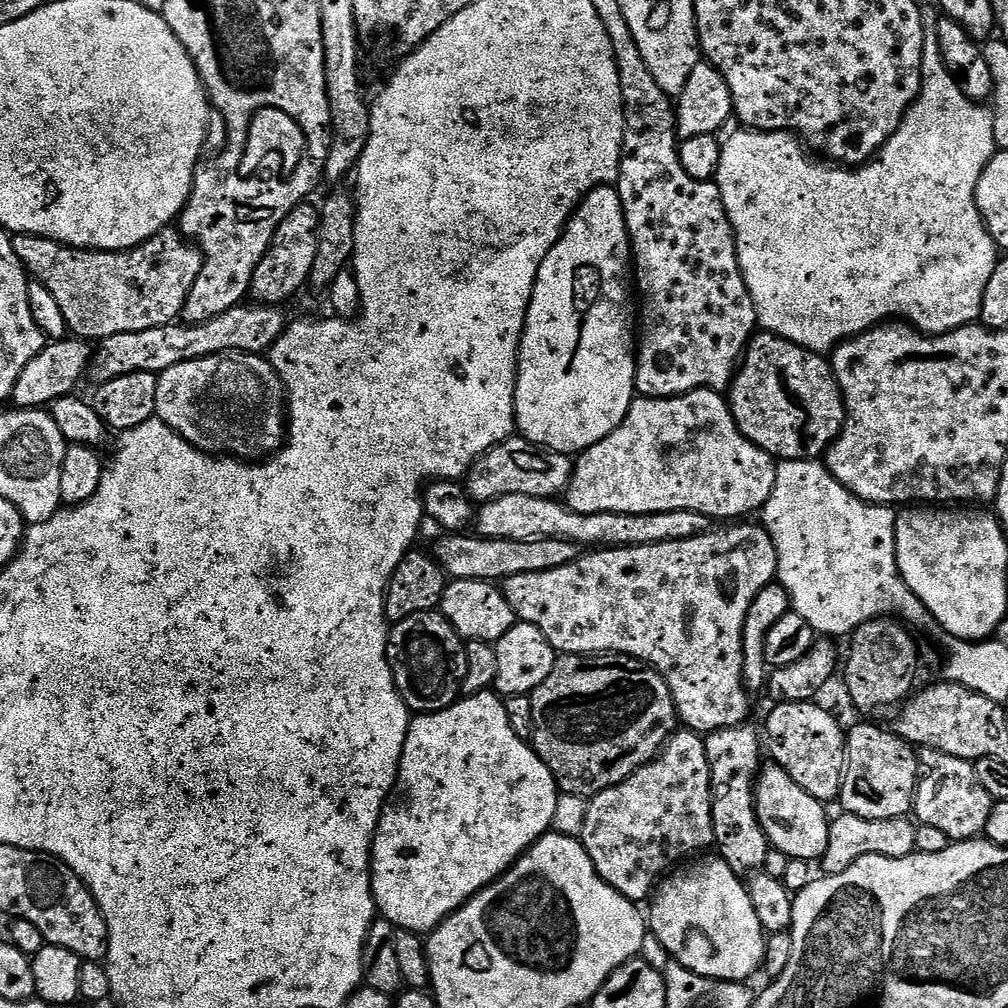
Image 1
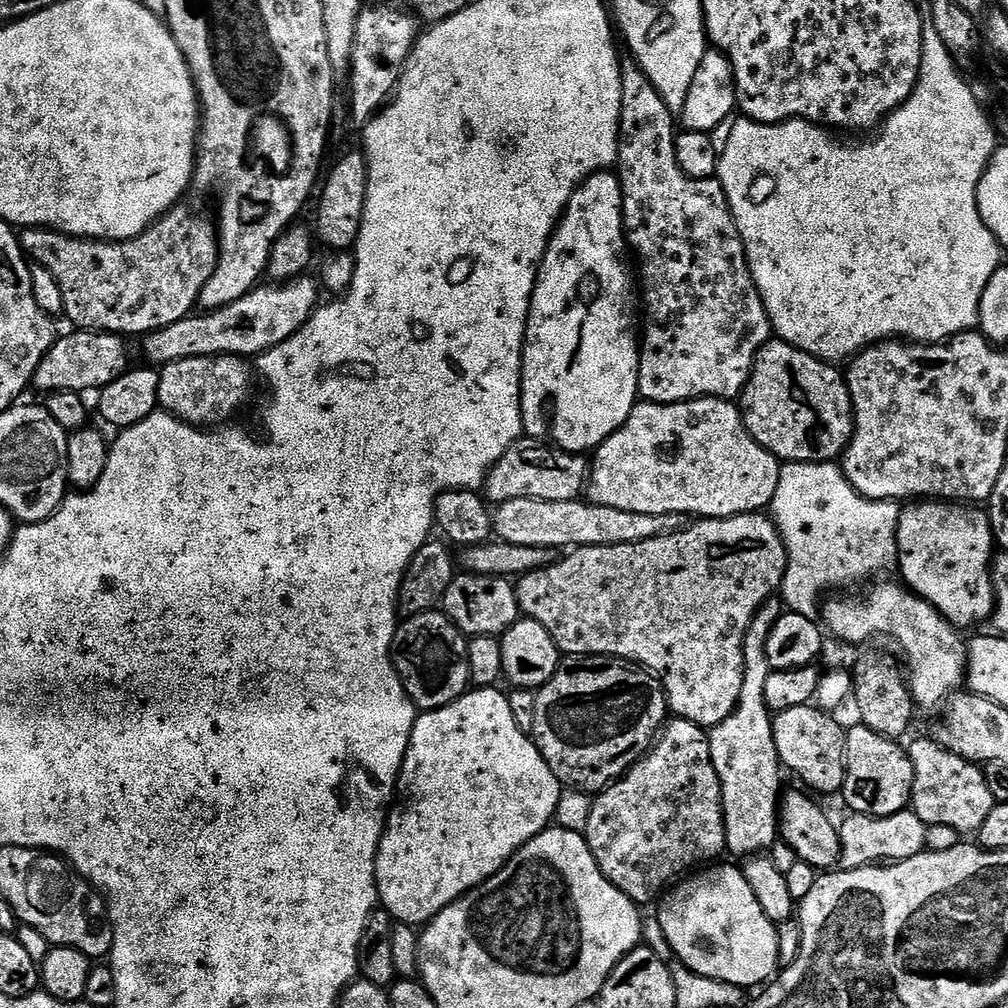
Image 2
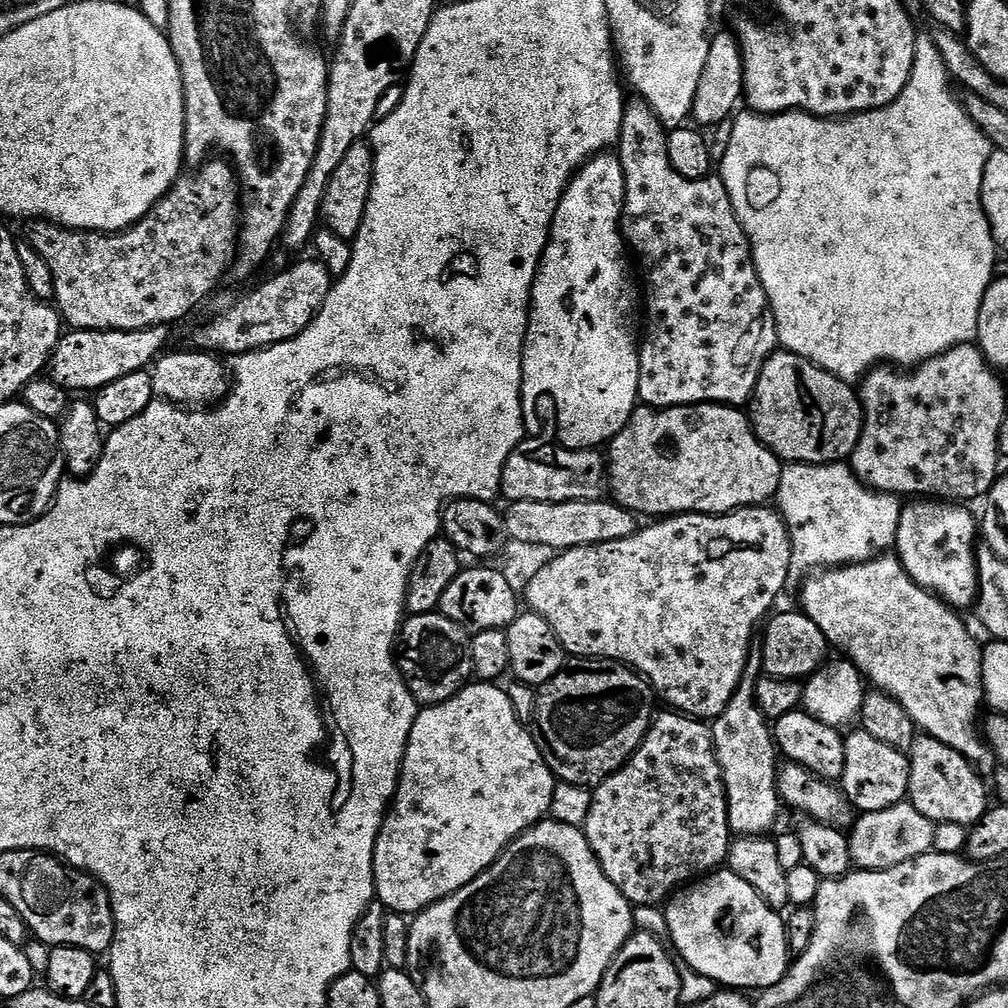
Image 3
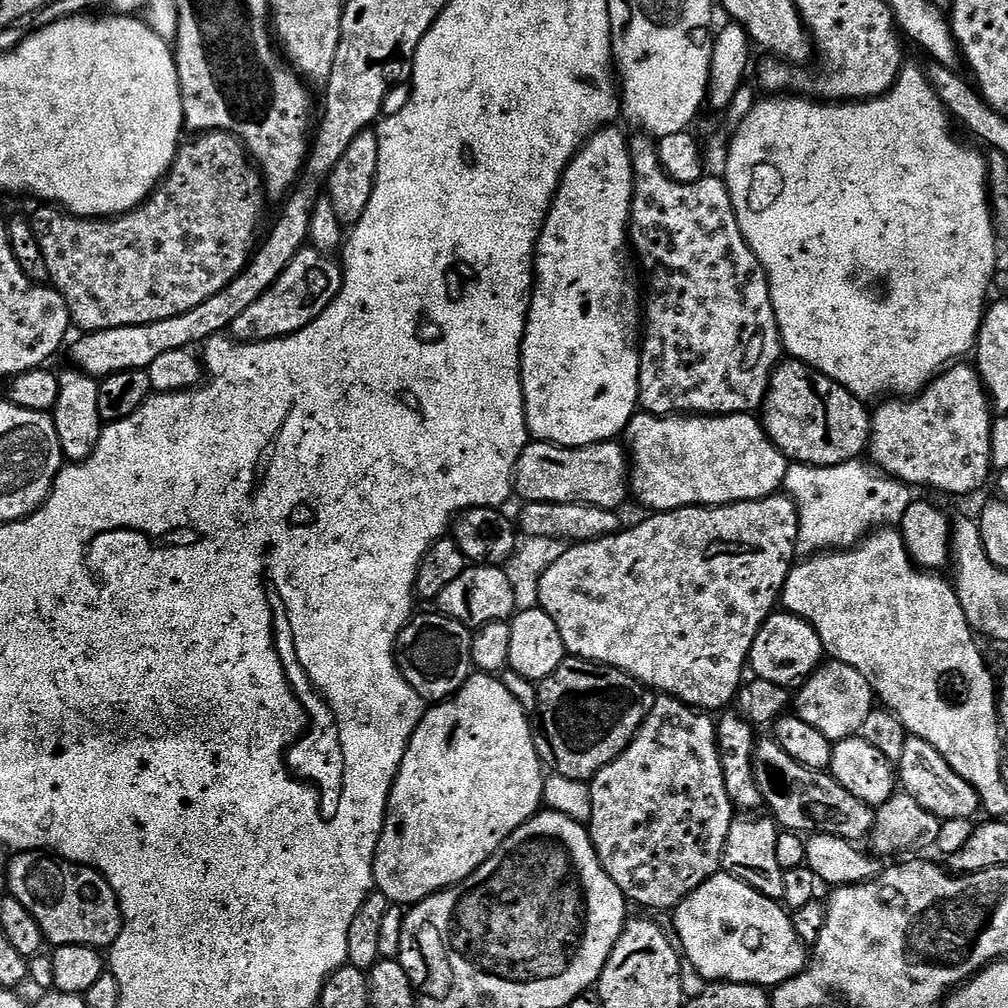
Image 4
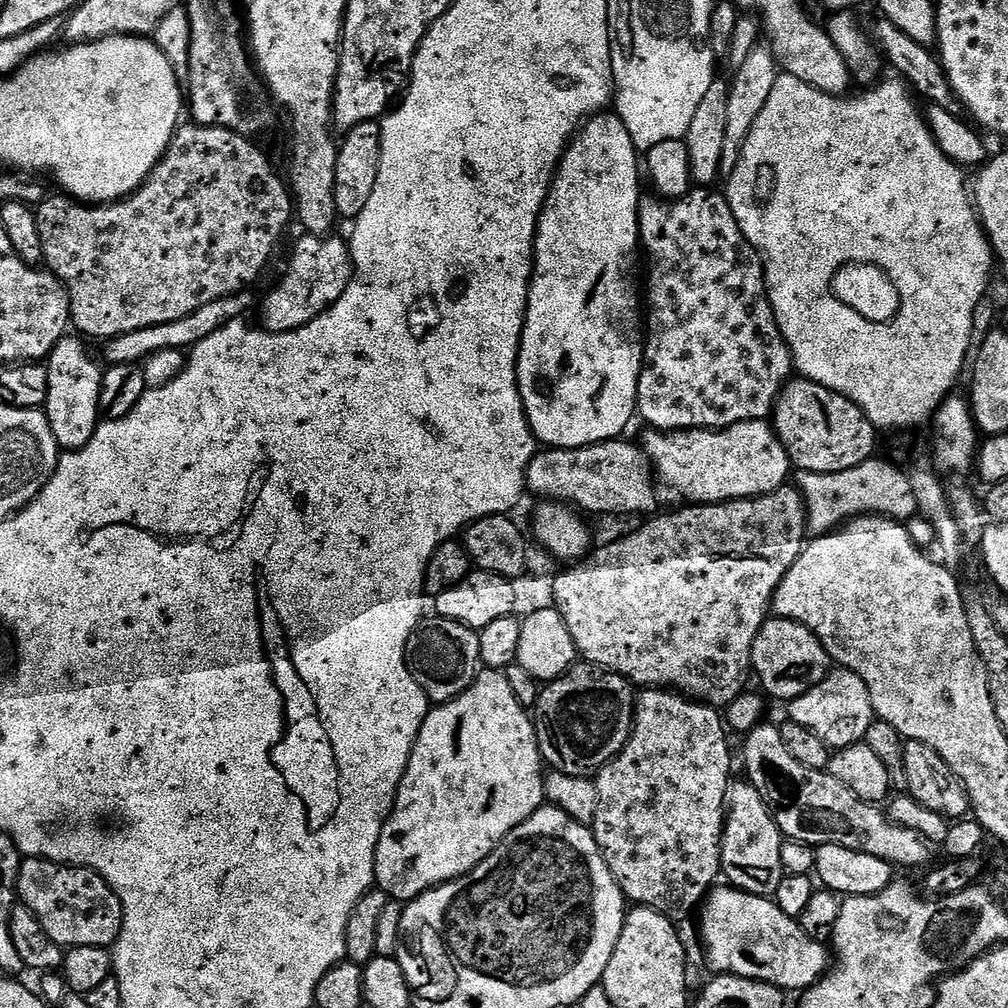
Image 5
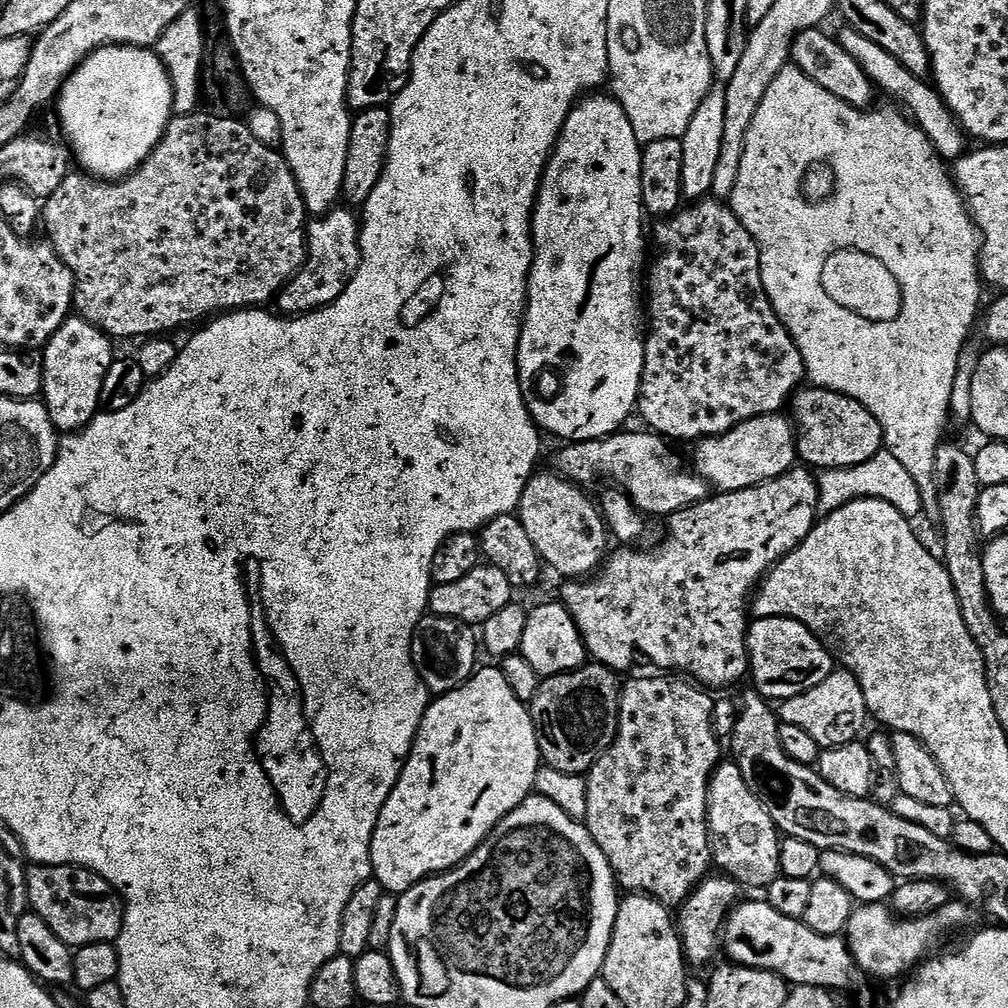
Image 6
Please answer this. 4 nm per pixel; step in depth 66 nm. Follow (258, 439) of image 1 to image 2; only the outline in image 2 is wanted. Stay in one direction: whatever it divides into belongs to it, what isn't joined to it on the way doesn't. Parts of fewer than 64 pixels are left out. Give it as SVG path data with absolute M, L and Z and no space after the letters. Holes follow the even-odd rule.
M203 356L165 364L159 369L159 407L187 424L223 425L248 400L248 383L252 380L248 364L239 356Z

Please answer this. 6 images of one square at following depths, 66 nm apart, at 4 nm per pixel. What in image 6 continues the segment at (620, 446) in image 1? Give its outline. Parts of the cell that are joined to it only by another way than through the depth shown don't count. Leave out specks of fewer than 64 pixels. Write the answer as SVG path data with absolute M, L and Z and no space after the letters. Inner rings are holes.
M784 414L750 418L726 434L707 436L695 448L694 470L720 492L737 492L770 482L790 471L798 460L796 430L791 419Z

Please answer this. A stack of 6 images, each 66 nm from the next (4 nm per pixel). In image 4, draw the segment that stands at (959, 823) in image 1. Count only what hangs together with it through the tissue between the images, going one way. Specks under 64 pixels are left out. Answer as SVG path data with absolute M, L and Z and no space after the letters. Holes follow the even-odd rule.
M917 736L908 737L906 750L898 765L898 780L903 791L912 796L914 802L922 806L922 810L930 810L930 814L942 822L950 818L972 820L975 812L981 811L980 799L974 786L970 786L970 782L966 782L966 778L958 774L958 770L954 770L954 766L950 766L950 762L946 762L946 758L934 750L934 746L930 746L930 742Z

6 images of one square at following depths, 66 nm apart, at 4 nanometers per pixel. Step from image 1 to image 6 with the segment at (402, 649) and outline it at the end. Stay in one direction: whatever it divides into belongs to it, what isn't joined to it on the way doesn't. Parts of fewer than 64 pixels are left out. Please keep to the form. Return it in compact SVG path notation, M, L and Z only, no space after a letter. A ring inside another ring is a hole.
M425 614L418 622L418 626L412 635L412 661L422 678L422 682L428 687L429 693L432 694L452 692L471 678L473 672L477 671L478 668L476 648L478 652L478 636L473 625L463 624L461 620L446 618L445 616Z

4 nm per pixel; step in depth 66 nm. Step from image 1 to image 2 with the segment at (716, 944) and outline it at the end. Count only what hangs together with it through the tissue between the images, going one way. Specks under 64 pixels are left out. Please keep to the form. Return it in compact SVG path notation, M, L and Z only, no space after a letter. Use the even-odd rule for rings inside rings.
M719 864L712 866L717 868L712 868L709 872L697 871L696 880L681 879L667 893L668 900L659 901L660 932L664 935L665 942L672 947L675 959L698 975L720 980L722 983L732 983L745 990L751 990L755 984L767 985L780 968L777 925L766 918L760 908L754 906L750 882L746 882L743 871L739 867L731 868L728 864Z

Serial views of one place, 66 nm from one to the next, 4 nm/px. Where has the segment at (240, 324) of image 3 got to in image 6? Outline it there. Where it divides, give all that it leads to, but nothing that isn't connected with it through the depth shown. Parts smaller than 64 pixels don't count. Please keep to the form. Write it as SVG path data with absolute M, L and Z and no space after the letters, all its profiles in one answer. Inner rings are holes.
M337 206L319 218L307 221L308 258L300 273L286 285L278 297L279 311L285 317L306 316L334 302L346 290L360 265L361 221L348 206Z

